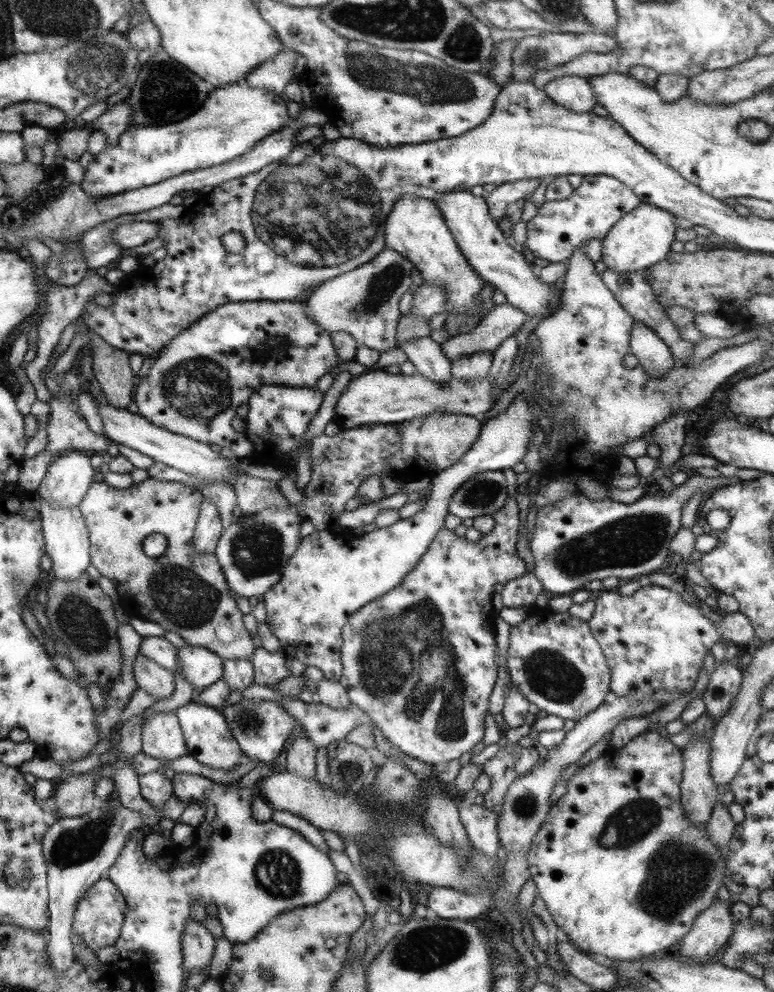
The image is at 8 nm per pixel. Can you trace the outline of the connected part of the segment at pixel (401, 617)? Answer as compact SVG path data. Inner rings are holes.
M508 497L506 502L502 522L500 522L500 511L495 512L493 514L494 528L492 528L492 532L483 535L480 542L466 540L466 537L453 536L446 526L442 527L430 543L426 554L422 555L416 567L402 579L402 583L397 588L392 589L391 592L360 608L353 616L349 617L348 623L342 628L341 664L343 665L343 672L340 682L346 689L350 702L366 712L394 748L413 759L422 760L426 764L444 766L450 760L460 758L464 752L471 752L472 748L482 742L484 738L488 698L492 694L497 679L498 664L494 628L494 618L497 613L492 604L493 595L495 594L494 585L498 583L506 584L509 580L514 580L527 573L526 562L520 558L516 550L516 541L518 540L518 531L520 530L523 514L514 498Z

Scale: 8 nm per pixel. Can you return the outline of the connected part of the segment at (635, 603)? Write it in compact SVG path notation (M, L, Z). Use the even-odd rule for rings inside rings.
M646 586L632 596L621 596L615 590L603 590L597 598L596 610L589 620L589 626L596 642L602 648L606 663L610 668L610 692L615 695L632 697L642 701L646 697L665 706L672 700L694 692L704 658L718 642L735 644L739 647L753 647L756 632L751 621L740 612L724 614L721 623L713 623L702 615L699 606L687 604L682 599L679 588L661 588Z

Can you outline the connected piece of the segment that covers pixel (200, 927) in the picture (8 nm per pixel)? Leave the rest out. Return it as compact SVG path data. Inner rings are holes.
M186 920L182 936L182 954L186 972L194 974L209 966L215 950L215 938L203 923Z

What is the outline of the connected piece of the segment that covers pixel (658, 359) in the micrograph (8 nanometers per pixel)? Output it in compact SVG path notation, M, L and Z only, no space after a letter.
M635 320L630 331L630 353L638 358L639 366L649 379L661 377L676 366L670 347L654 329L648 328L642 321Z

